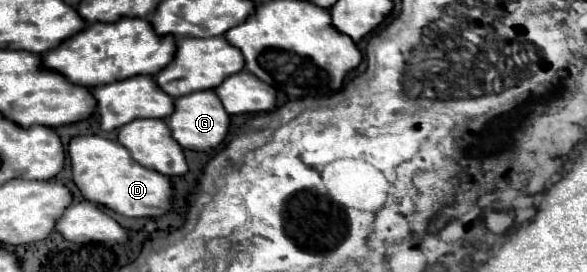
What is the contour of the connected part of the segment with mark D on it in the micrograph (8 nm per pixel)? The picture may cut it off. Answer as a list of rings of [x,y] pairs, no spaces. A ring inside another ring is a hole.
[[[97,134],[73,136],[67,154],[71,160],[73,182],[89,202],[107,206],[109,210],[121,216],[137,216],[137,218],[161,216],[171,208],[173,188],[169,178],[141,166],[119,142],[101,138]]]

